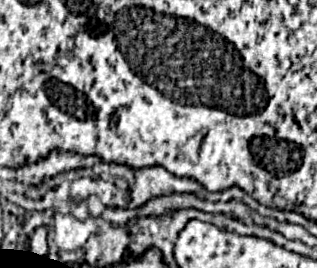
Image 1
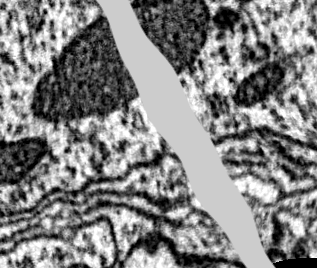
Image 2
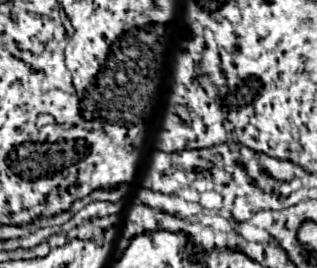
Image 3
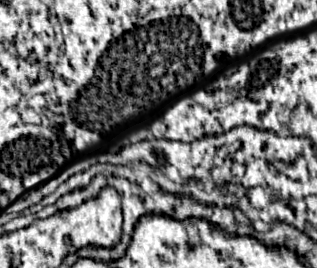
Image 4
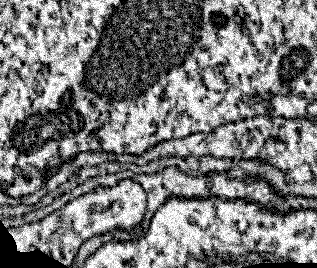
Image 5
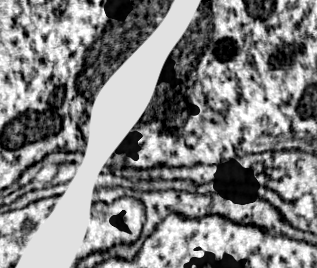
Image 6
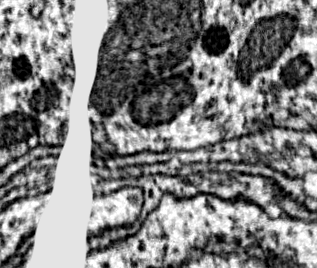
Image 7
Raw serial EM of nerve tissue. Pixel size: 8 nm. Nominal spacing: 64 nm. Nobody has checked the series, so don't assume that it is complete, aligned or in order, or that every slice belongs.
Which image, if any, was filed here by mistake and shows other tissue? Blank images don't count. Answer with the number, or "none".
none

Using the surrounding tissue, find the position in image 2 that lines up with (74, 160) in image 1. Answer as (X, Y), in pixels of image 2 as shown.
(252, 149)

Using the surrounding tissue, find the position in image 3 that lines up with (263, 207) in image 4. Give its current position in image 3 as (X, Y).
(250, 212)

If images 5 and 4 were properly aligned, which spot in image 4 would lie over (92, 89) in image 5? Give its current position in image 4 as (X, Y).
(88, 123)

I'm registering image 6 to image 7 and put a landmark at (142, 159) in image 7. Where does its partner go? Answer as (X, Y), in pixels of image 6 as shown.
(153, 167)

